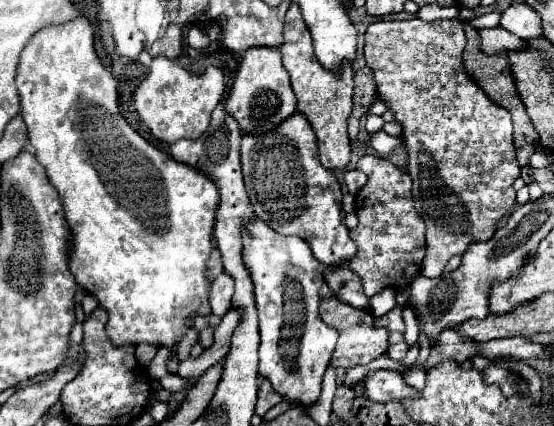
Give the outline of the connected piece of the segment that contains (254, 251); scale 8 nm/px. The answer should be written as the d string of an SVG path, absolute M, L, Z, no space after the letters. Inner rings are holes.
M258 218L242 224L242 244L242 260L254 284L256 310L260 320L260 374L268 378L274 390L280 392L288 402L298 400L302 406L308 406L320 396L322 376L338 340L338 332L324 324L318 314L320 288L324 284L322 274L318 272L320 262L312 256L310 244L306 240L302 240L300 236L282 236Z

